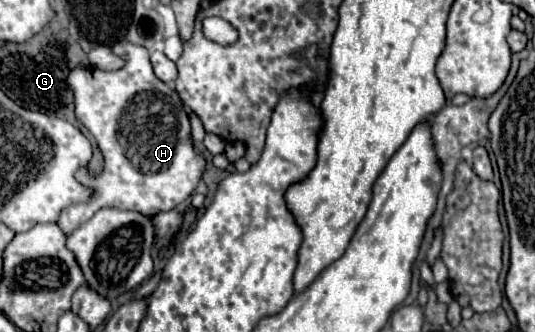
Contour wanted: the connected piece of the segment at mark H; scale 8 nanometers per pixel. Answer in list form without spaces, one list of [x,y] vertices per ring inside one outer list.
[[[121,41],[115,45],[117,55],[123,55],[127,59],[125,67],[119,71],[101,71],[95,67],[75,67],[67,75],[67,85],[73,91],[75,101],[75,115],[77,119],[89,129],[89,133],[95,137],[103,157],[105,157],[105,169],[99,177],[87,177],[87,169],[79,169],[75,179],[97,179],[97,195],[91,197],[91,201],[71,205],[63,209],[59,217],[61,229],[71,235],[79,225],[89,221],[95,211],[103,207],[117,207],[117,209],[133,209],[147,217],[155,217],[161,211],[171,211],[179,203],[183,203],[201,181],[201,175],[205,171],[207,159],[203,153],[195,151],[191,143],[191,125],[187,111],[183,107],[183,101],[179,99],[177,91],[159,81],[153,73],[149,51],[141,45],[133,45],[129,41]]]

